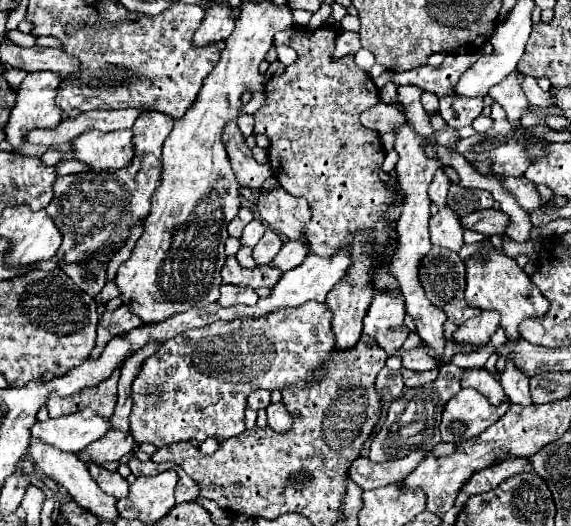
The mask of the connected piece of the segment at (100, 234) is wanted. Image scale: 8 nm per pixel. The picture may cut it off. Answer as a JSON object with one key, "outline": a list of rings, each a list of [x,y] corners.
{"outline":[[[146,111],[133,125],[135,157],[129,167],[117,171],[109,169],[65,175],[55,181],[55,197],[47,205],[47,213],[63,233],[63,245],[57,253],[61,257],[61,265],[81,263],[97,253],[103,253],[105,245],[115,245],[117,249],[123,247],[129,235],[129,227],[149,215],[151,195],[160,184],[163,143],[173,125],[172,117]]]}

